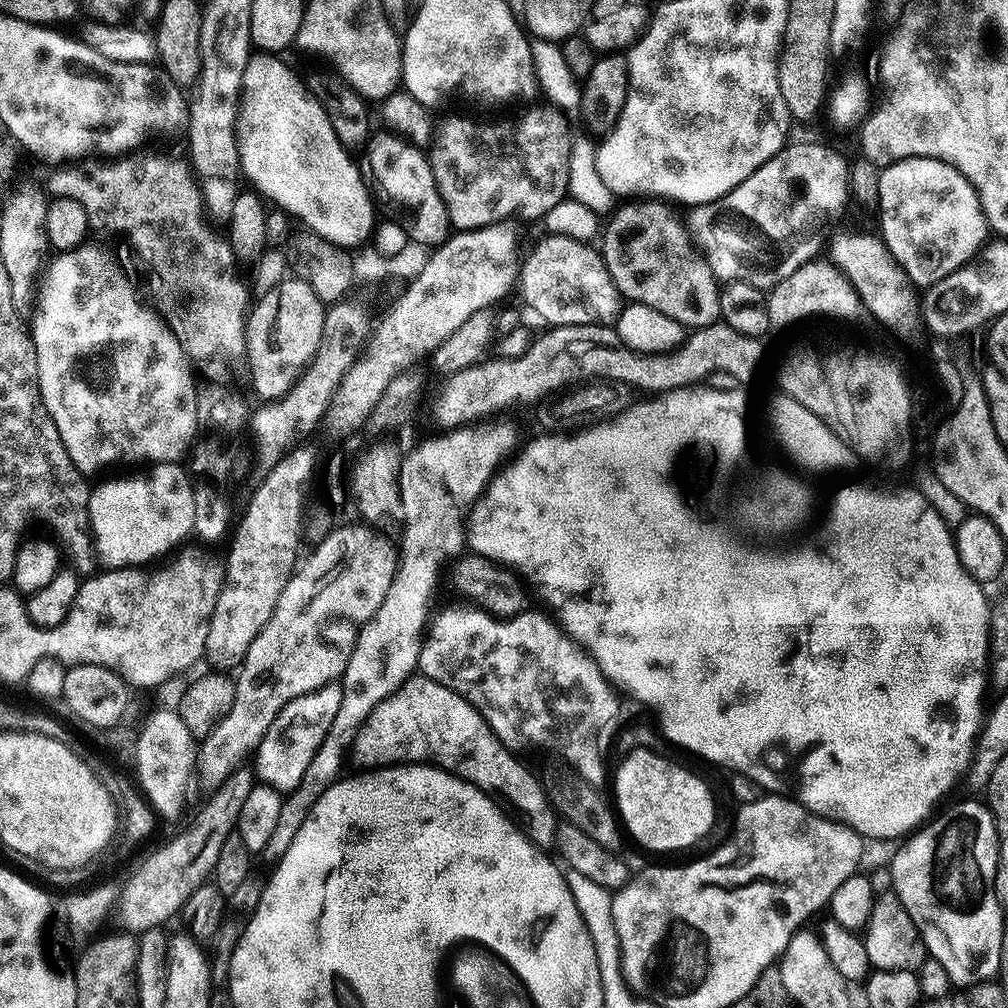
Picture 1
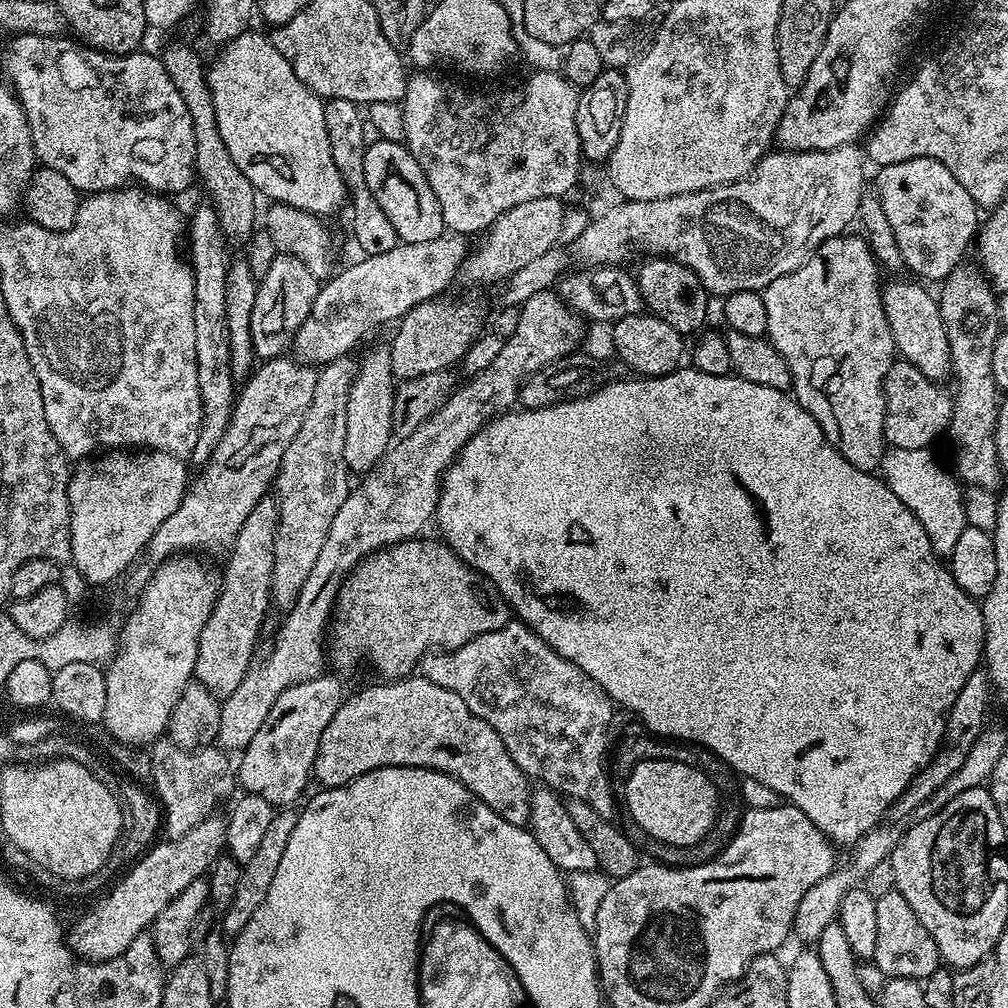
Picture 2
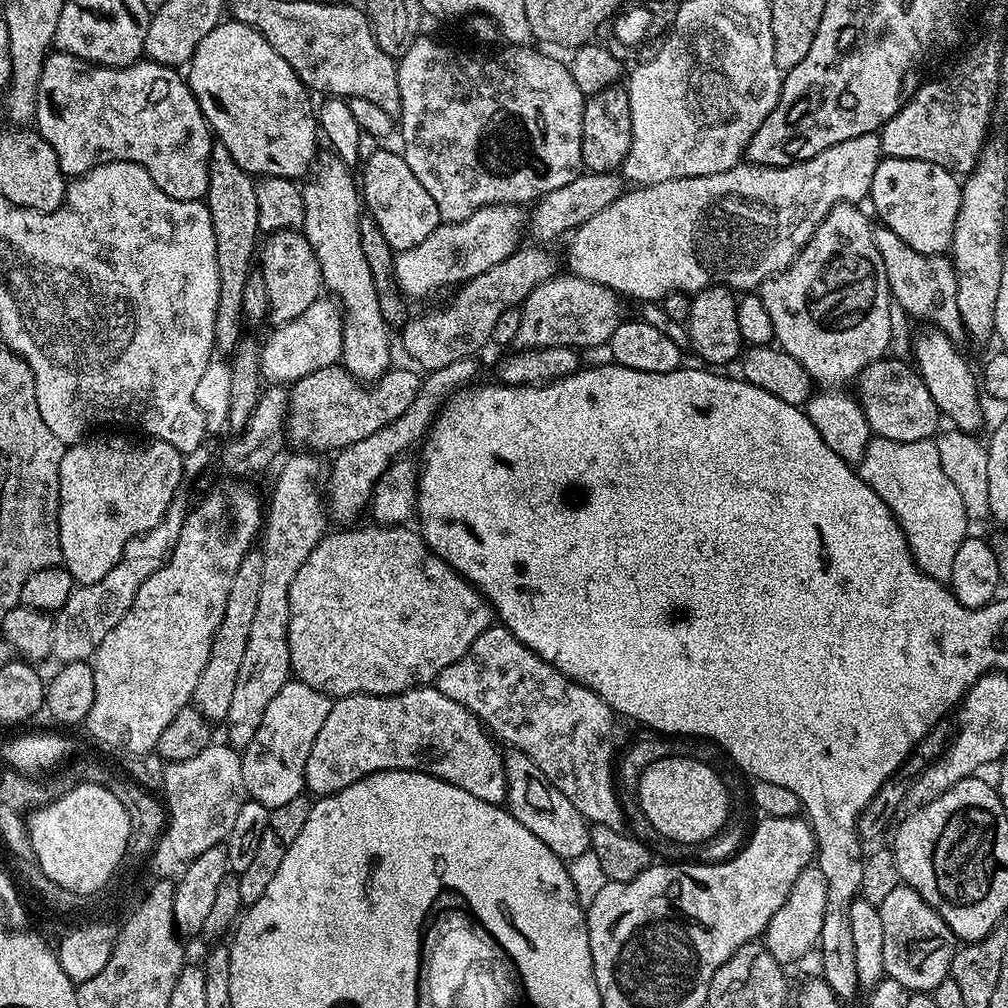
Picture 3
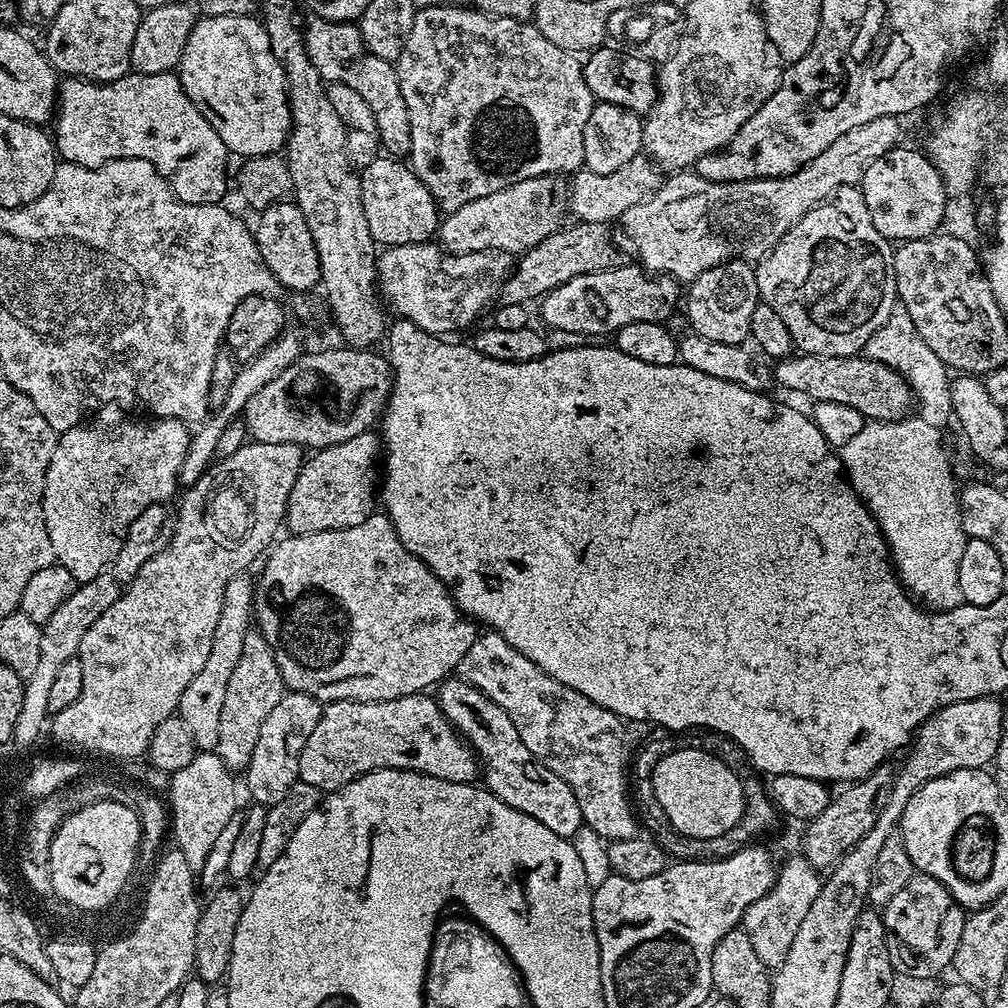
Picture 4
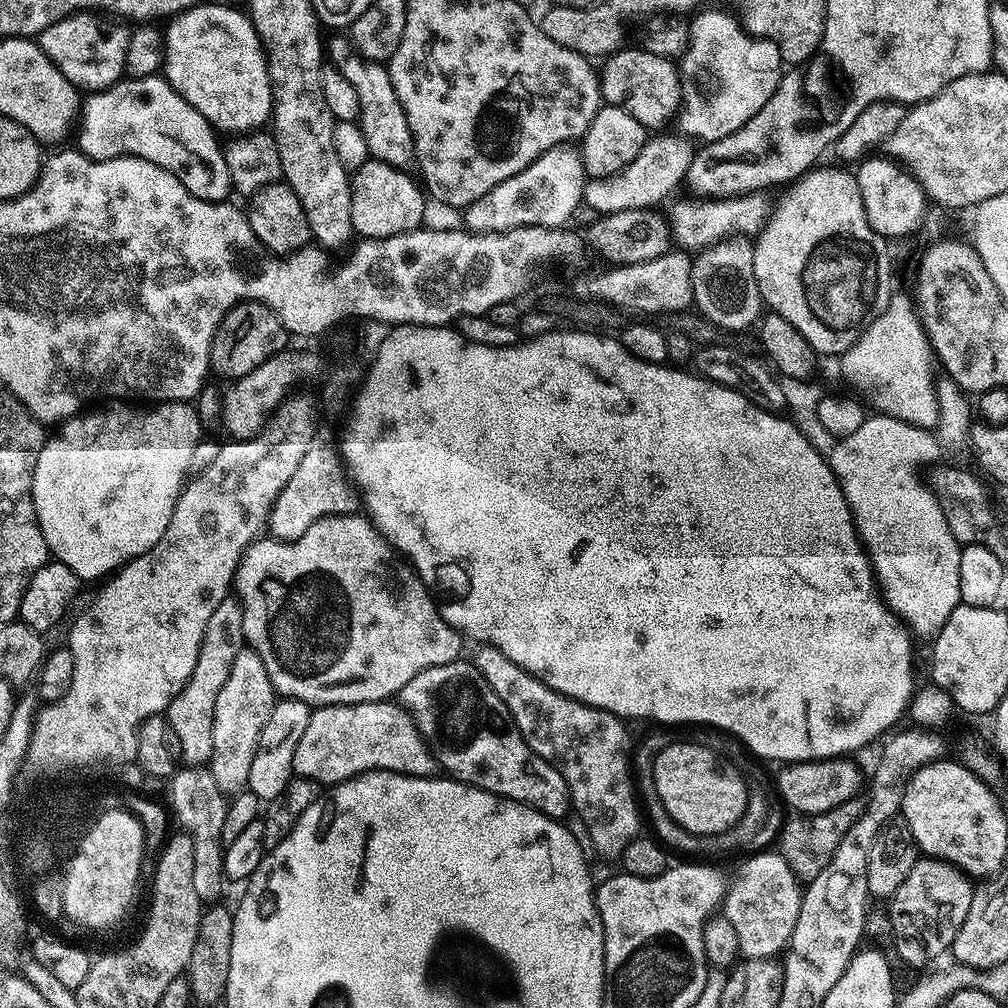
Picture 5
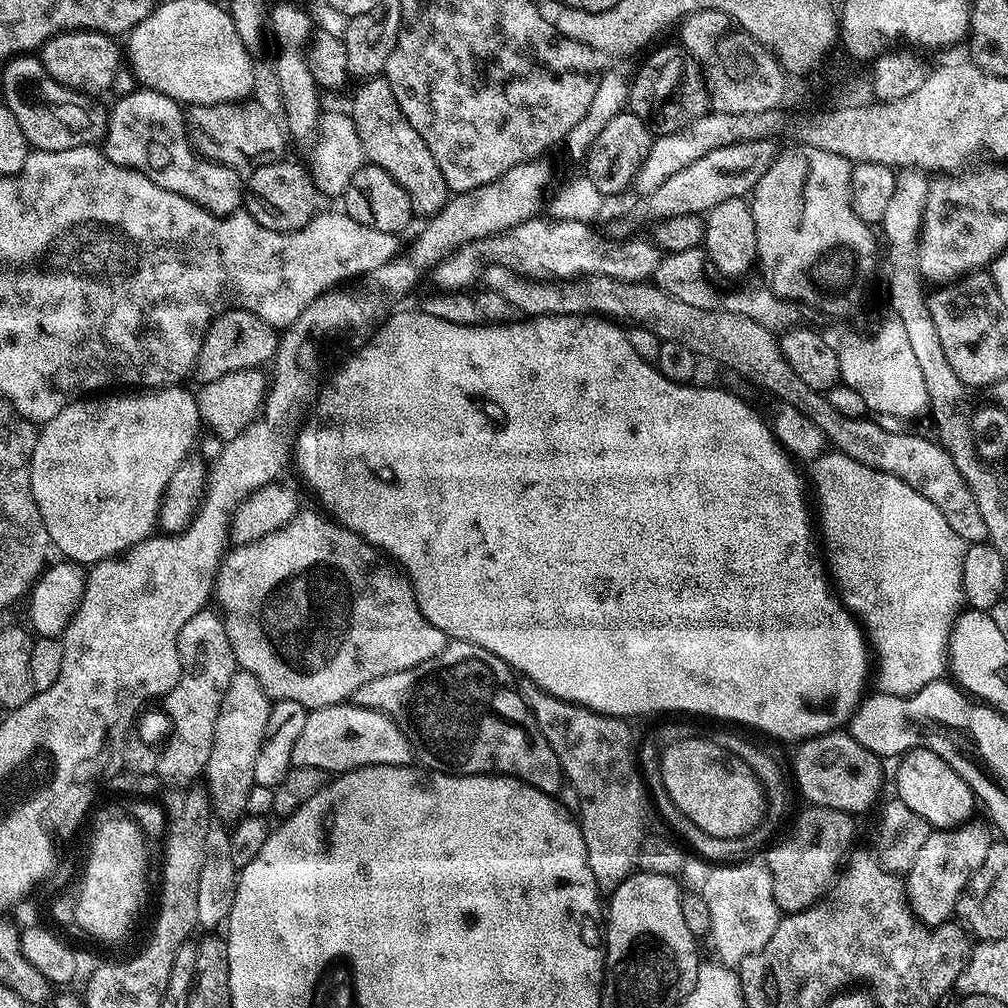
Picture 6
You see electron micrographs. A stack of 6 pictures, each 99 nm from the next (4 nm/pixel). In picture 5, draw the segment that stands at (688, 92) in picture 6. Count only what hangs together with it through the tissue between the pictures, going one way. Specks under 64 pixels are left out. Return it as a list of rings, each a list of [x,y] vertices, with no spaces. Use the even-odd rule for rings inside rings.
[[[625,46],[603,61],[604,69],[599,69],[600,94],[608,106],[622,106],[646,130],[660,130],[668,119],[680,111],[680,70],[669,57],[650,53],[644,46]]]

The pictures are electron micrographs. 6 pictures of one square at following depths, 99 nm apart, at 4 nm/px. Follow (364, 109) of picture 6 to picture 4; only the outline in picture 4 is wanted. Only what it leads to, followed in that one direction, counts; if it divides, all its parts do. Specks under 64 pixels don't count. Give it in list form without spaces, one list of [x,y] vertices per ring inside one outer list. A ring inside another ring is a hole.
[[[312,16],[309,21],[308,25],[303,25],[302,31],[306,54],[310,54],[314,70],[318,70],[326,82],[345,84],[358,90],[374,114],[379,147],[393,158],[407,157],[410,153],[410,113],[406,110],[406,98],[402,98],[395,63],[378,58],[378,54],[371,52],[355,23],[323,20],[320,16]]]

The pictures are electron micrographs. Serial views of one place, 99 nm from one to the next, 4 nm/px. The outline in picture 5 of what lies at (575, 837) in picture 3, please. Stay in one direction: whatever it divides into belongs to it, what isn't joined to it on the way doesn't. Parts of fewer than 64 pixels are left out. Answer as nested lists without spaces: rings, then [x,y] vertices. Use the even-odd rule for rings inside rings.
[[[461,658],[446,662],[446,666],[430,666],[430,670],[414,674],[414,678],[410,678],[406,686],[402,686],[398,703],[412,715],[412,721],[427,742],[432,757],[441,769],[448,771],[445,773],[449,777],[459,780],[461,784],[470,784],[474,788],[493,792],[496,796],[505,796],[508,800],[529,804],[554,820],[563,821],[569,815],[567,812],[570,812],[570,797],[564,775],[551,760],[532,751],[529,737],[512,716],[506,702],[502,702],[502,698],[494,694],[494,690],[471,659]]]

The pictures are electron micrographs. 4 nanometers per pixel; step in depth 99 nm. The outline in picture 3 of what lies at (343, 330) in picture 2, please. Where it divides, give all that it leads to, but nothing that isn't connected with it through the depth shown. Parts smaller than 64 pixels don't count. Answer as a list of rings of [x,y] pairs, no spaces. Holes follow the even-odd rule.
[[[491,204],[474,210],[465,220],[453,224],[441,222],[426,242],[418,242],[418,246],[395,257],[396,285],[405,297],[426,296],[446,284],[454,286],[472,280],[490,270],[490,266],[498,266],[498,262],[521,247],[520,231],[526,228],[523,211],[518,204]],[[321,298],[310,302],[298,318],[273,327],[272,337],[263,341],[260,350],[261,377],[276,386],[291,386],[306,378],[306,374],[314,374],[314,370],[337,363],[342,356],[341,323],[342,309],[335,299]]]

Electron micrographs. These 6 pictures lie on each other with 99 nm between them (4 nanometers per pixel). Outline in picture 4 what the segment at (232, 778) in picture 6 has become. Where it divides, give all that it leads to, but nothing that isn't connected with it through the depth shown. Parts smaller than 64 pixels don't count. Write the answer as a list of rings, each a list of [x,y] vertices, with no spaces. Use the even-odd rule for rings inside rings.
[[[249,630],[242,645],[242,655],[238,658],[238,666],[234,666],[234,674],[230,682],[226,682],[226,699],[222,705],[222,719],[218,729],[218,746],[215,753],[222,758],[222,762],[233,770],[247,769],[250,757],[254,755],[254,745],[258,743],[258,733],[262,731],[262,722],[266,722],[270,710],[282,702],[285,694],[284,679],[278,670],[278,662],[274,658],[272,648],[266,638],[258,630]]]

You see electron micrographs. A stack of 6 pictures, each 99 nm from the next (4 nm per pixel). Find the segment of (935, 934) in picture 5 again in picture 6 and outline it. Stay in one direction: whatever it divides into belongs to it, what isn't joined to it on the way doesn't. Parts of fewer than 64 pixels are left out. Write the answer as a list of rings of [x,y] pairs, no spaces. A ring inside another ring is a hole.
[[[972,826],[929,831],[926,843],[922,850],[918,850],[918,858],[914,858],[914,866],[910,866],[903,881],[908,906],[923,927],[929,930],[939,928],[953,919],[958,898],[974,870],[978,870],[986,859],[989,843],[990,837],[984,832],[975,832]]]

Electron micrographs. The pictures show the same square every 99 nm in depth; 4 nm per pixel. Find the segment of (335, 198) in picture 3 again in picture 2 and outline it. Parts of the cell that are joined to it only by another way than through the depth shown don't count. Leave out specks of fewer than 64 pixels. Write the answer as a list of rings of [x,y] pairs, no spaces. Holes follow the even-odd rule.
[[[381,346],[365,354],[358,360],[352,388],[348,391],[346,406],[346,446],[344,461],[349,473],[365,474],[376,467],[394,440],[392,431],[392,411],[397,381],[392,374],[390,354]]]

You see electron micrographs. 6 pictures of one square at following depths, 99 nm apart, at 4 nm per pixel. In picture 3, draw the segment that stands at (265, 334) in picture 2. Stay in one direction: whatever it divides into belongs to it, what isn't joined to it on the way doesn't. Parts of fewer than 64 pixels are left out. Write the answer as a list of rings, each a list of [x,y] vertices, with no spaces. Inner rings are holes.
[[[283,228],[277,232],[267,233],[268,240],[258,252],[258,262],[260,258],[259,271],[266,282],[266,298],[268,299],[268,315],[267,323],[272,326],[279,326],[290,322],[294,318],[298,318],[298,314],[302,314],[302,310],[306,310],[306,306],[310,306],[310,302],[321,299],[322,289],[324,288],[324,280],[322,278],[322,270],[318,266],[318,258],[314,254],[314,250],[310,246],[310,242],[304,237],[303,231],[295,228]]]

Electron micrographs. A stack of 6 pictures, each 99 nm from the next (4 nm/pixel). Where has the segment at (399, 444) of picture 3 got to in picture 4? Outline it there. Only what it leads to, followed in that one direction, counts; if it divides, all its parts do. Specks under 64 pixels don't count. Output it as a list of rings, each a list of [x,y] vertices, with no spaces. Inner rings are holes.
[[[369,430],[350,438],[350,442],[335,444],[313,451],[300,466],[300,473],[290,490],[287,531],[293,536],[305,536],[322,530],[353,528],[366,522],[378,508],[378,461],[382,456],[382,440],[375,431]]]

